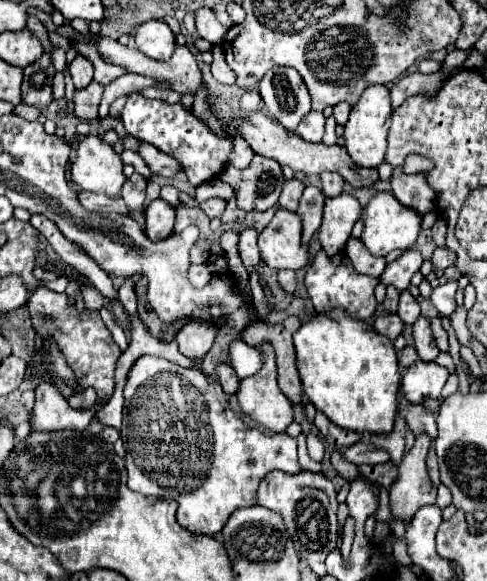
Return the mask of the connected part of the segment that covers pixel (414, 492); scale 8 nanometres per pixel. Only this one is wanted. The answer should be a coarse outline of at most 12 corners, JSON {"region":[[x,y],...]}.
{"region":[[428,433],[398,463],[390,487],[394,519],[408,521],[436,503],[426,473]]}

